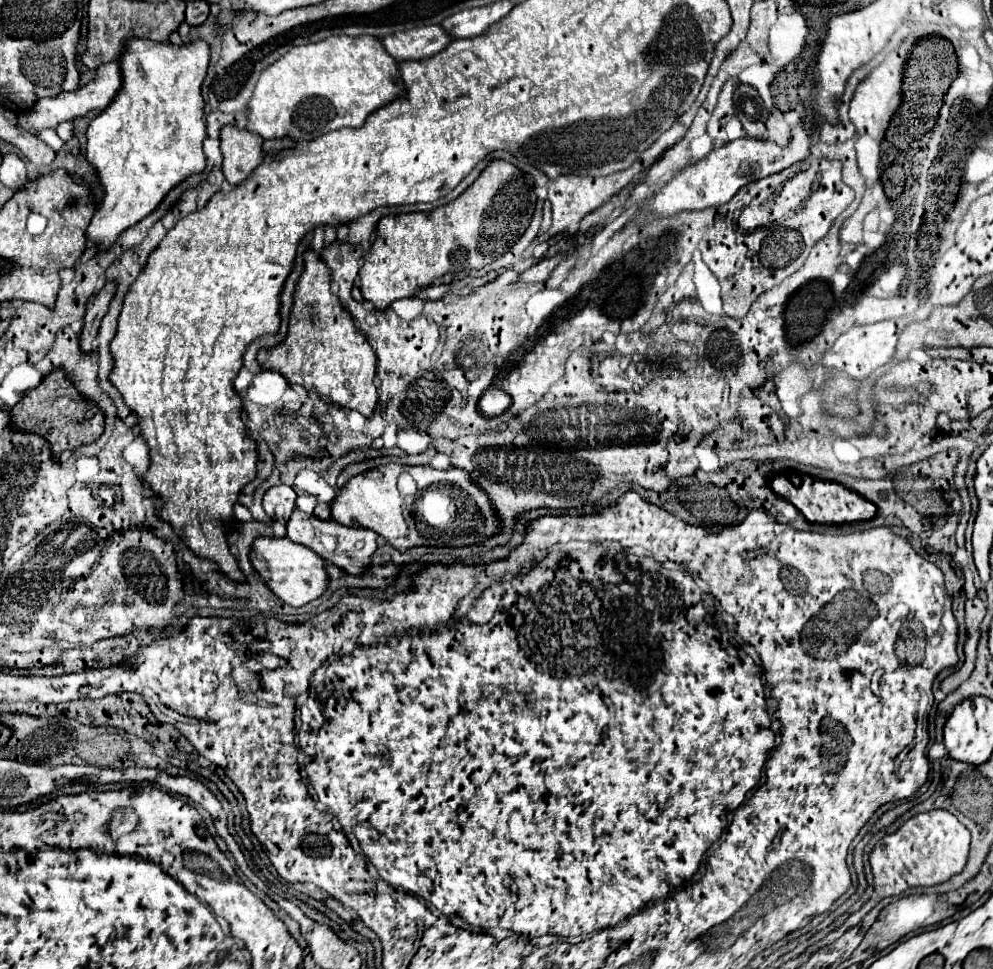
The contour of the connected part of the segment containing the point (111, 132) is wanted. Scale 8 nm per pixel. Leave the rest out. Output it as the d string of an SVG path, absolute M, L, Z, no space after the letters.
M131 38L125 42L125 52L121 56L123 86L113 102L91 120L87 128L87 162L97 170L99 186L103 188L103 198L95 208L91 224L87 228L87 240L95 244L99 252L109 250L117 236L135 226L139 220L149 216L171 188L181 184L187 176L199 174L205 168L203 140L205 140L205 120L203 120L203 96L201 82L207 72L211 58L209 44L197 40L193 44L155 44L153 40Z

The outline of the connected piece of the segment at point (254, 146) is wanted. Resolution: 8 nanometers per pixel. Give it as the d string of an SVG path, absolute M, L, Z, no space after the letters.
M235 126L223 128L221 152L223 152L223 174L229 184L241 184L253 170L263 162L263 138Z

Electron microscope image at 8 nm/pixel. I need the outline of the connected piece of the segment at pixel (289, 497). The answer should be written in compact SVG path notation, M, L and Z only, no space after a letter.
M275 486L263 498L263 508L267 516L279 524L287 524L291 512L295 510L295 490L291 486Z

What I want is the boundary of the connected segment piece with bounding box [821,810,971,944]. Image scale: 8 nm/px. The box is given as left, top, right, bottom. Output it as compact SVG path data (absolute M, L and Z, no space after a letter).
M931 810L909 818L895 834L885 836L869 856L871 870L875 876L875 892L869 898L869 902L863 904L861 910L853 912L841 928L827 934L821 944L831 944L837 938L841 938L845 930L859 924L861 918L885 896L897 896L907 888L917 888L917 886L921 888L937 886L941 882L947 882L951 876L959 874L967 864L969 842L971 842L969 830L951 812Z

